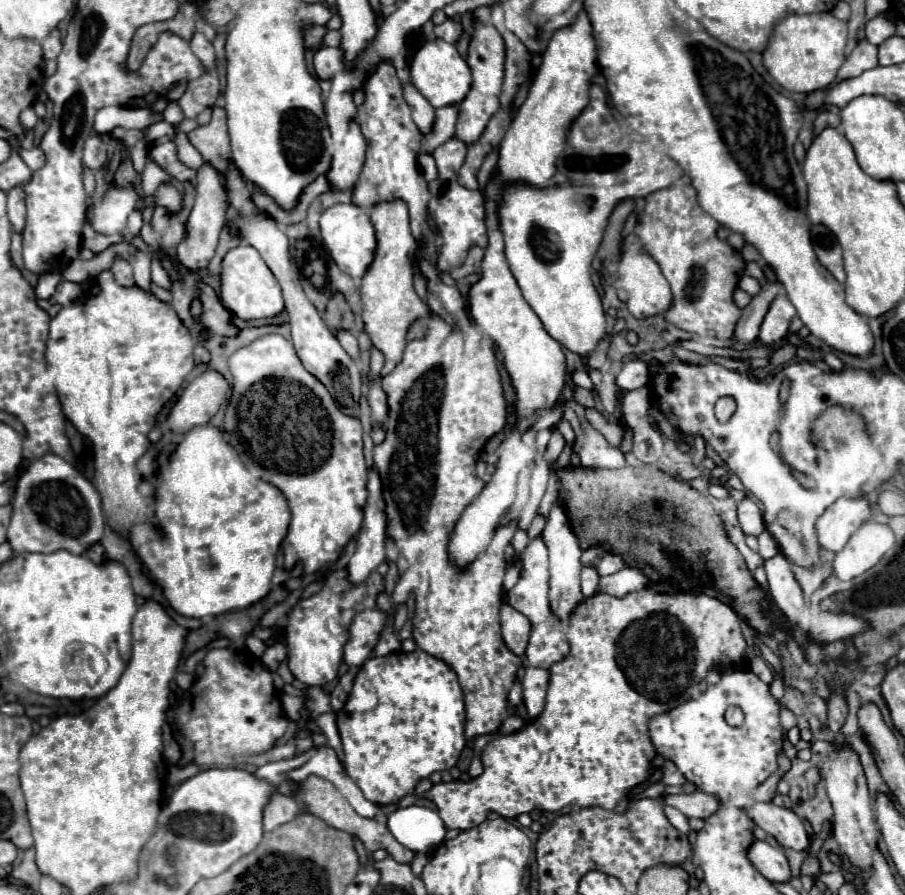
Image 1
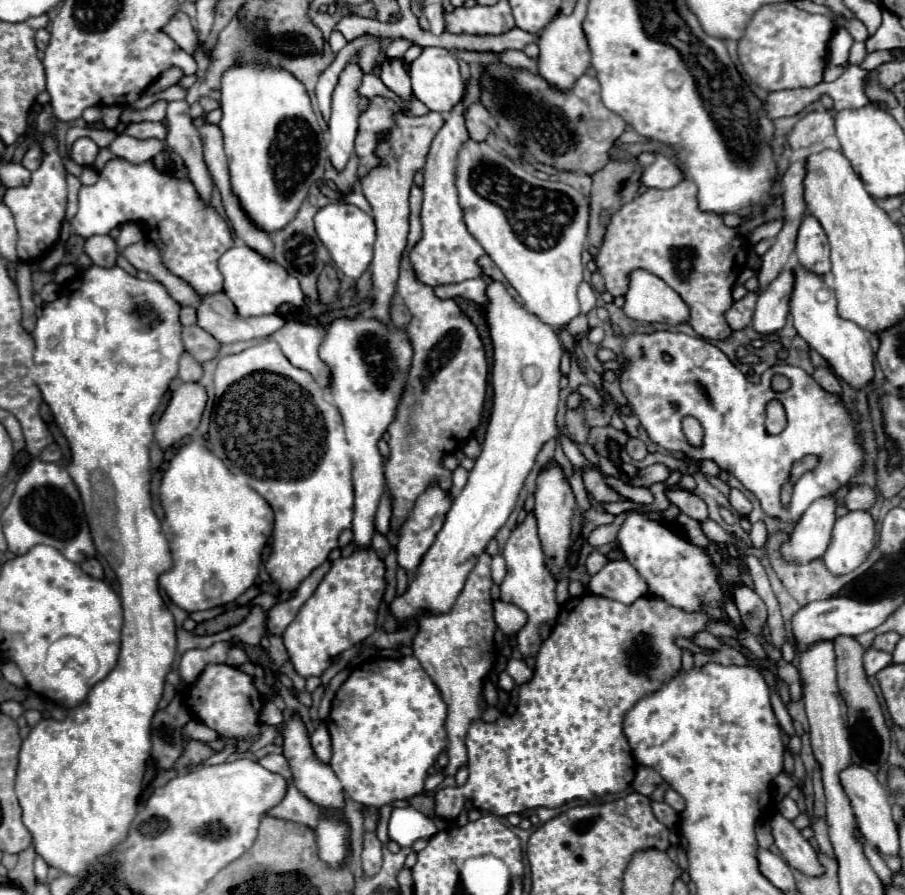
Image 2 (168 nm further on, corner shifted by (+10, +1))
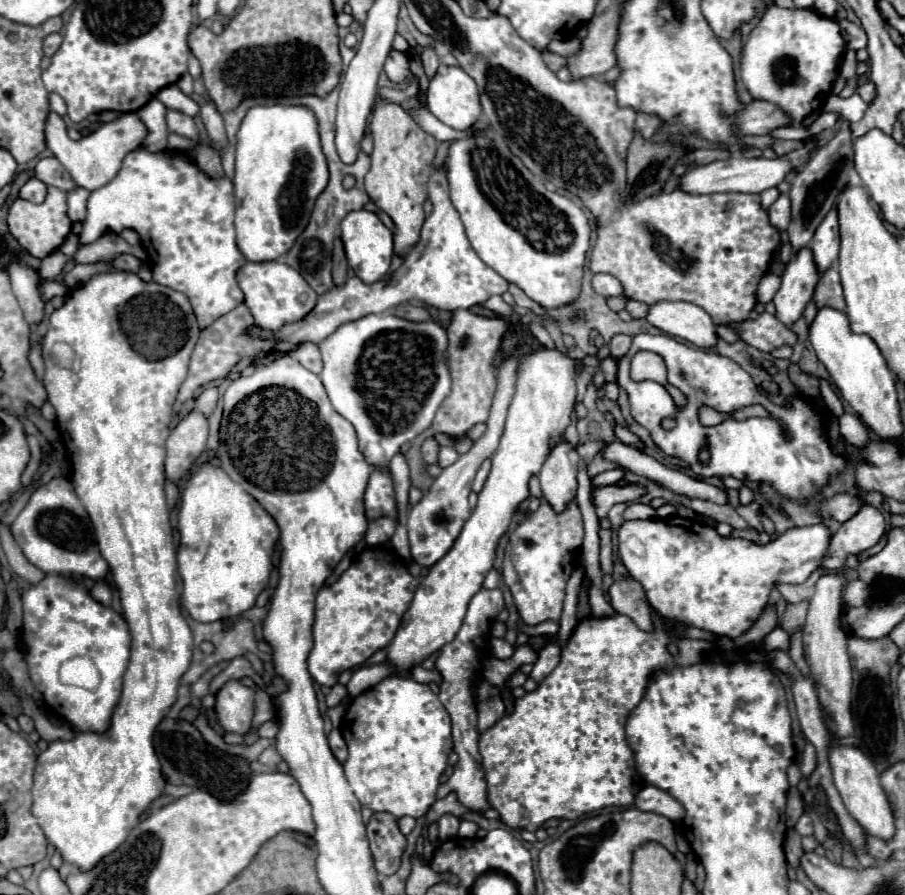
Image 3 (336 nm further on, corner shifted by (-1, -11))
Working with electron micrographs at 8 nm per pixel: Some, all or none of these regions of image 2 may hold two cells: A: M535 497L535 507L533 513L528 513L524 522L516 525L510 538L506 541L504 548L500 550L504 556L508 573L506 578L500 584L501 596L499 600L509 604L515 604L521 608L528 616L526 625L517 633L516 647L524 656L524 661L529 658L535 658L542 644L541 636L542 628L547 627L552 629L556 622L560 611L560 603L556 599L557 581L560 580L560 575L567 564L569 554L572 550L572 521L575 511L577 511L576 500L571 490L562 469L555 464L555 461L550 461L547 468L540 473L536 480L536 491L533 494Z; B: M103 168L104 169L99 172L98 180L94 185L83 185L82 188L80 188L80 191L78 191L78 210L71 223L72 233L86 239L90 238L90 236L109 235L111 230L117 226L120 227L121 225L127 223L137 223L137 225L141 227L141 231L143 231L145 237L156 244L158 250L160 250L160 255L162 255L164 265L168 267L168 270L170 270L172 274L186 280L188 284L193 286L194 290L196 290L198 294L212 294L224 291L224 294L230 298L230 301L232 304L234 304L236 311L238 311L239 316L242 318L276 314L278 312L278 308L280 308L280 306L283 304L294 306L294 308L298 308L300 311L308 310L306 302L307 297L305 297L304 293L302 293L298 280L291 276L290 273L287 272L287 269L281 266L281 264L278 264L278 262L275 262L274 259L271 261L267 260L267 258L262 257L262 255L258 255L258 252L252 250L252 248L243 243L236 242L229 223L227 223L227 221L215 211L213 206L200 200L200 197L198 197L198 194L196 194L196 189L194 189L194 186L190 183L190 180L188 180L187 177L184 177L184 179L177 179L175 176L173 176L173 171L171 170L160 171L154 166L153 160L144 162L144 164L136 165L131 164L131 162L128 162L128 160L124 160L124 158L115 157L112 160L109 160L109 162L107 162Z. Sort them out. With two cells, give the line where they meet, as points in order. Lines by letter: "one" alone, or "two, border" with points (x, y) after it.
A: two, border (533, 512), (539, 544), (545, 557), (545, 564), (549, 572), (557, 580)
B: two, border (236, 242), (217, 260), (217, 267), (222, 276), (223, 290)

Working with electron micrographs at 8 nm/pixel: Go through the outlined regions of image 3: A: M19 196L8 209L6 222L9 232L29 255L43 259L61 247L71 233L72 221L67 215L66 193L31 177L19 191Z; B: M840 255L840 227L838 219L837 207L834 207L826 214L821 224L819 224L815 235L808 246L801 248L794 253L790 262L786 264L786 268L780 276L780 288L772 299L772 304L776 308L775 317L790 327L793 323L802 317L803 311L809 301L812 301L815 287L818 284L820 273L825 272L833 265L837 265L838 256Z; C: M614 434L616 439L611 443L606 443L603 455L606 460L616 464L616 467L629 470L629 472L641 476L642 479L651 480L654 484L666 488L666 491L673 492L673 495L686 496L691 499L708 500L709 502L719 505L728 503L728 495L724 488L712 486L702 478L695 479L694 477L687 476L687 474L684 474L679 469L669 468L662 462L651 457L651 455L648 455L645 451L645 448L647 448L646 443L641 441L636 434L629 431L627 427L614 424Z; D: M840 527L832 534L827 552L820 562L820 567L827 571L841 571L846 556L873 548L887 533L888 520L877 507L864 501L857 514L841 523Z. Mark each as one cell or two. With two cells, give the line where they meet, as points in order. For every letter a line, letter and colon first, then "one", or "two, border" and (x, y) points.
A: two, border (48, 187), (44, 200), (40, 203), (19, 197)
B: two, border (808, 245), (816, 267), (820, 272)
C: two, border (616, 439), (637, 449), (644, 450)
D: one

